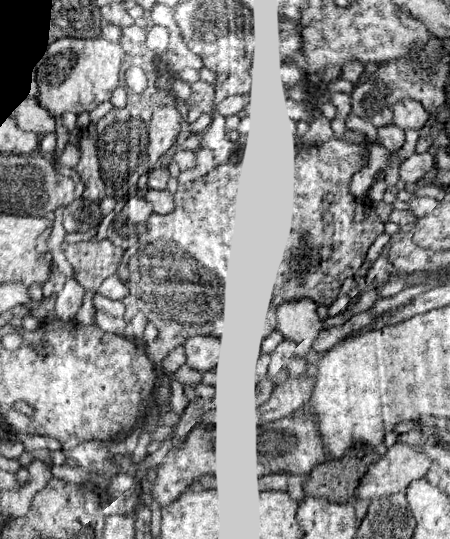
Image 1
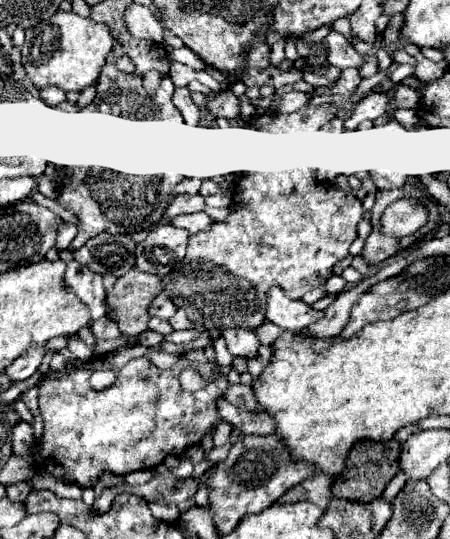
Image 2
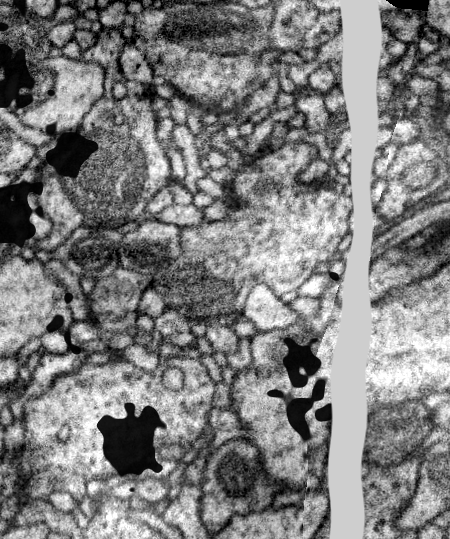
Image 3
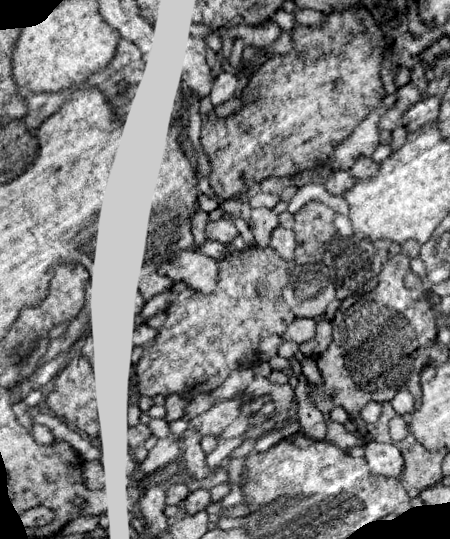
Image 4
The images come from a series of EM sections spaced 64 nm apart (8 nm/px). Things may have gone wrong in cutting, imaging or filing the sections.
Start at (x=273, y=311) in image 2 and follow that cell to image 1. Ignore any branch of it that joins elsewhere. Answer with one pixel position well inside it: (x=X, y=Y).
(x=299, y=322)

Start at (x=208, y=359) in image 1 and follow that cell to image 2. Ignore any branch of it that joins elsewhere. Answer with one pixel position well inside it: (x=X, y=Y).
(x=243, y=342)

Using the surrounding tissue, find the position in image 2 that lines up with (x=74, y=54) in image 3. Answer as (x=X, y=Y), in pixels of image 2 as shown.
(x=80, y=8)

